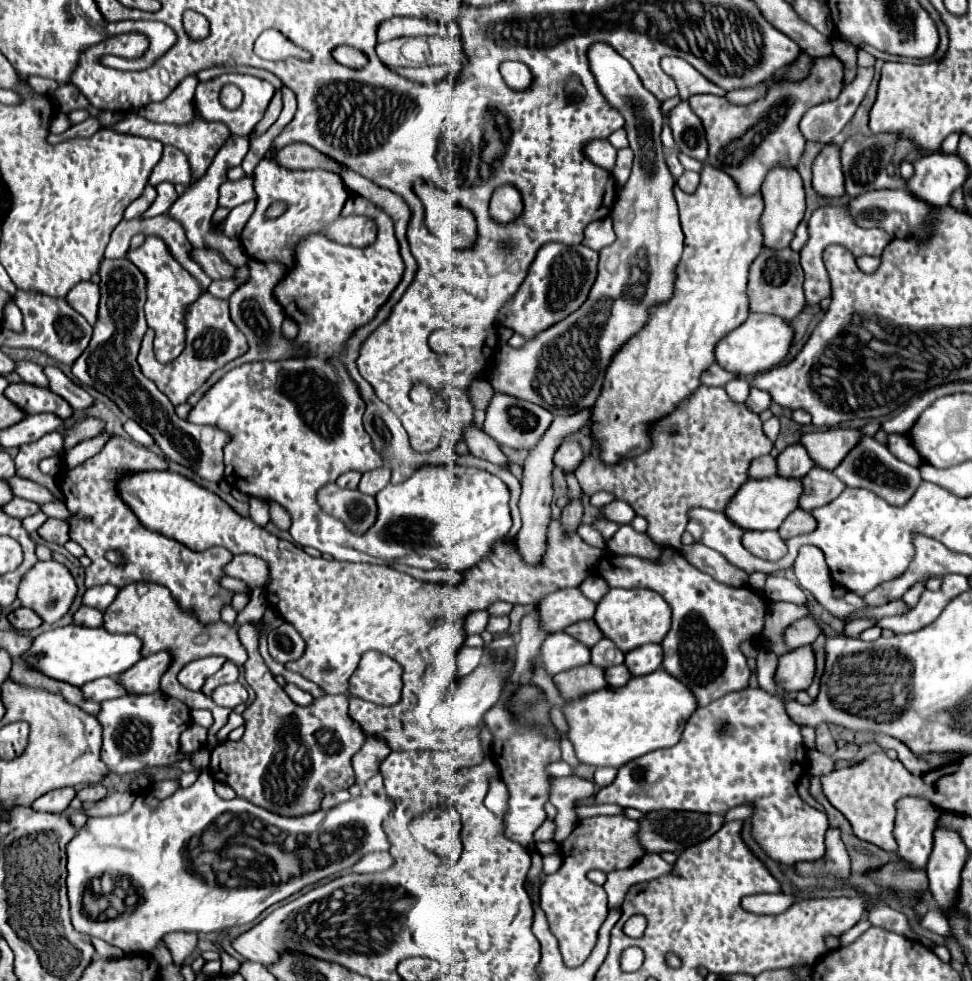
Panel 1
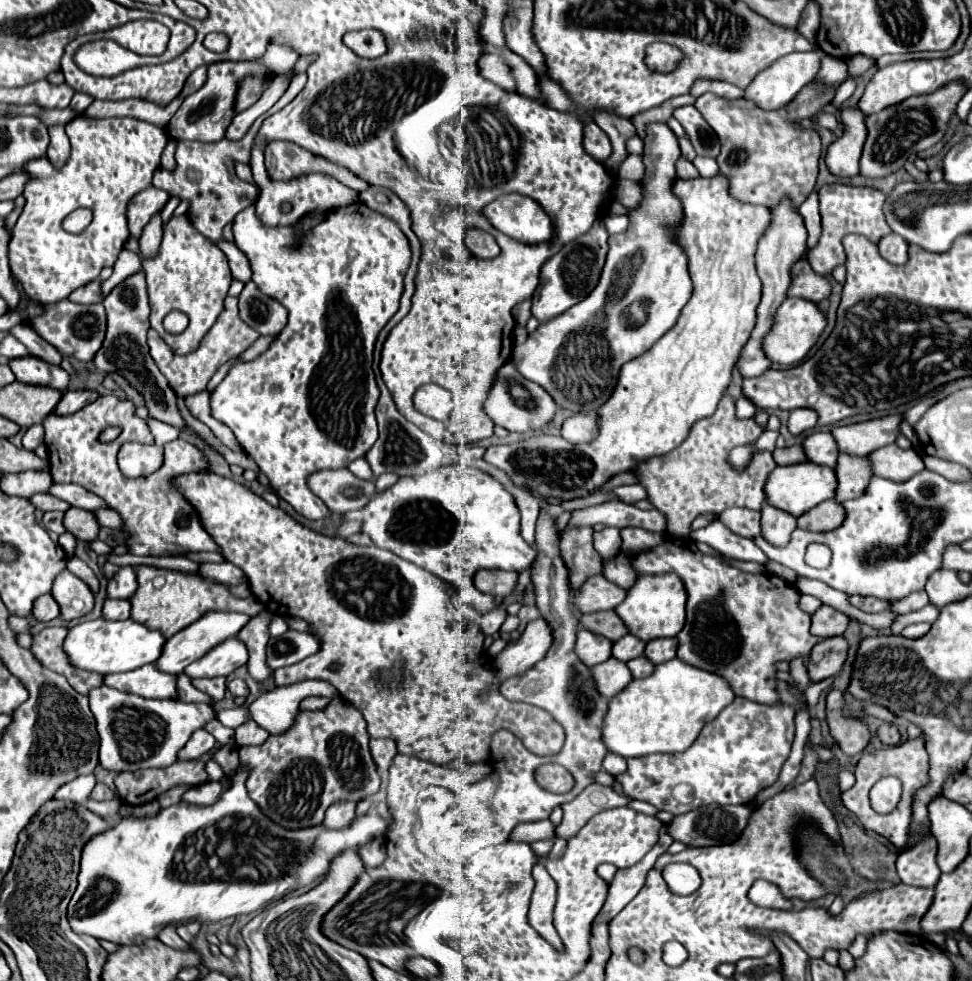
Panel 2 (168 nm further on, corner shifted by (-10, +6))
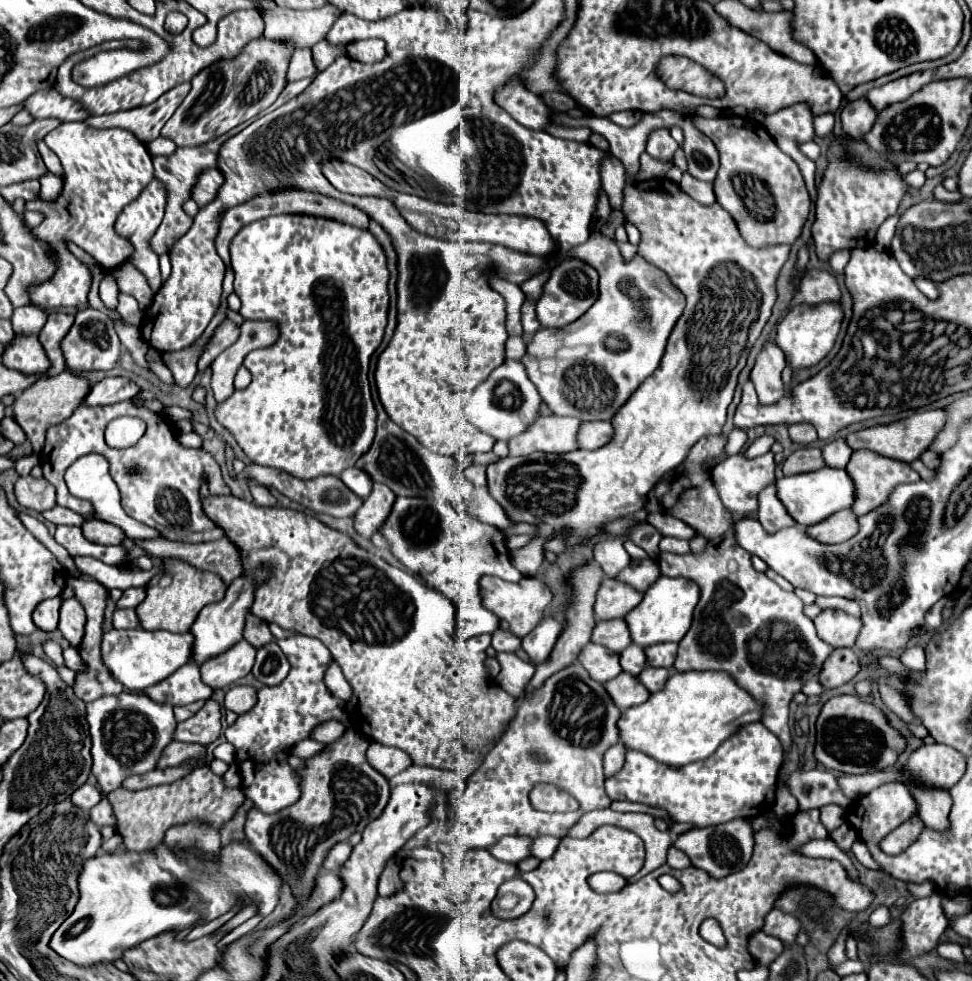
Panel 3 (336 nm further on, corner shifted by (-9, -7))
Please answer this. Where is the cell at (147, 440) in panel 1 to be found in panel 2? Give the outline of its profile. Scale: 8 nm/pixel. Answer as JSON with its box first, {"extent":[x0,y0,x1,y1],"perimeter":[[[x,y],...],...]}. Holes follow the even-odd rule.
{"extent":[146,418,182,444],"perimeter":[[[148,418],[146,422],[148,422],[148,426],[150,426],[150,430],[152,430],[154,438],[156,438],[156,442],[160,442],[160,444],[166,444],[170,440],[176,440],[180,436],[180,432],[182,432],[182,428],[164,424],[164,422],[154,420],[154,418]]]}

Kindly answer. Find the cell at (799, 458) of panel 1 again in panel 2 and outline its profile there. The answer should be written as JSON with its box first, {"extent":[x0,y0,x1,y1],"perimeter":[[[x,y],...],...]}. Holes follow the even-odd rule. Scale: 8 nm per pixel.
{"extent":[804,432,838,466],"perimeter":[[[814,432],[804,440],[804,450],[810,462],[816,464],[826,464],[826,466],[836,466],[838,458],[838,444],[830,432]]]}

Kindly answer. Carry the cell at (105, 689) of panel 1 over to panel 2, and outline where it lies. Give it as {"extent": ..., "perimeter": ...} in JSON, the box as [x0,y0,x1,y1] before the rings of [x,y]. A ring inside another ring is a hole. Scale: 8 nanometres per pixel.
{"extent":[106,664,176,698],"perimeter":[[[154,664],[142,666],[128,674],[108,674],[106,684],[118,690],[140,694],[146,698],[176,698],[176,674],[158,670]]]}

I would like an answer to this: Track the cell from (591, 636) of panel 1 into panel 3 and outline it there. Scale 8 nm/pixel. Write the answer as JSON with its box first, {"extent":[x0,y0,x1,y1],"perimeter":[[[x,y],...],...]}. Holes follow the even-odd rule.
{"extent":[593,619,631,653],"perimeter":[[[611,619],[611,621],[599,621],[595,625],[593,641],[615,653],[621,653],[627,645],[631,645],[631,635],[623,619]]]}

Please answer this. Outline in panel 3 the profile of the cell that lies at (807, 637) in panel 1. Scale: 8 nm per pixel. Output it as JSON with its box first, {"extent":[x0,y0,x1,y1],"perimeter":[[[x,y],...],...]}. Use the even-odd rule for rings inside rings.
{"extent":[813,611,861,647],"perimeter":[[[821,611],[813,619],[817,635],[831,647],[855,647],[855,639],[861,631],[861,619],[855,619],[843,611]]]}

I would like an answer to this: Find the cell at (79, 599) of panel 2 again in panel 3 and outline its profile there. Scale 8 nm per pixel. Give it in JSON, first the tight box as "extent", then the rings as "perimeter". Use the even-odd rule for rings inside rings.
{"extent":[59,597,85,647],"perimeter":[[[75,597],[63,599],[61,603],[61,619],[59,619],[59,631],[63,633],[65,639],[73,647],[77,647],[83,639],[83,629],[85,629],[85,611],[83,605]]]}

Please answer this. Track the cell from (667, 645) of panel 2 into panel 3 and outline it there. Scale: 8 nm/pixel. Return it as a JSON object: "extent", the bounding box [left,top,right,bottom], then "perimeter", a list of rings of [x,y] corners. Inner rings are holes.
{"extent":[645,643,677,669],"perimeter":[[[659,643],[659,645],[647,647],[645,655],[647,655],[647,665],[673,669],[675,655],[677,655],[677,645],[675,643]]]}

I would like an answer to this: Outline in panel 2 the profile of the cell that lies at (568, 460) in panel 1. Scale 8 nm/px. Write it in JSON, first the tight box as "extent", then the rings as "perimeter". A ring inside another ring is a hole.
{"extent":[562,412,598,444],"perimeter":[[[578,412],[570,416],[562,426],[562,436],[572,444],[592,442],[598,436],[598,412]]]}

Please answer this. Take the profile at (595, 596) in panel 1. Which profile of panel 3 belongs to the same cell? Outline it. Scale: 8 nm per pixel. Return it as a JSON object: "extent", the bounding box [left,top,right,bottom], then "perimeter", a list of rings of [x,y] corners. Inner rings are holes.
{"extent":[617,559,659,591],"perimeter":[[[641,559],[641,561],[631,561],[619,575],[617,579],[621,583],[627,583],[635,587],[635,591],[647,591],[649,585],[659,577],[659,565],[655,559]]]}

